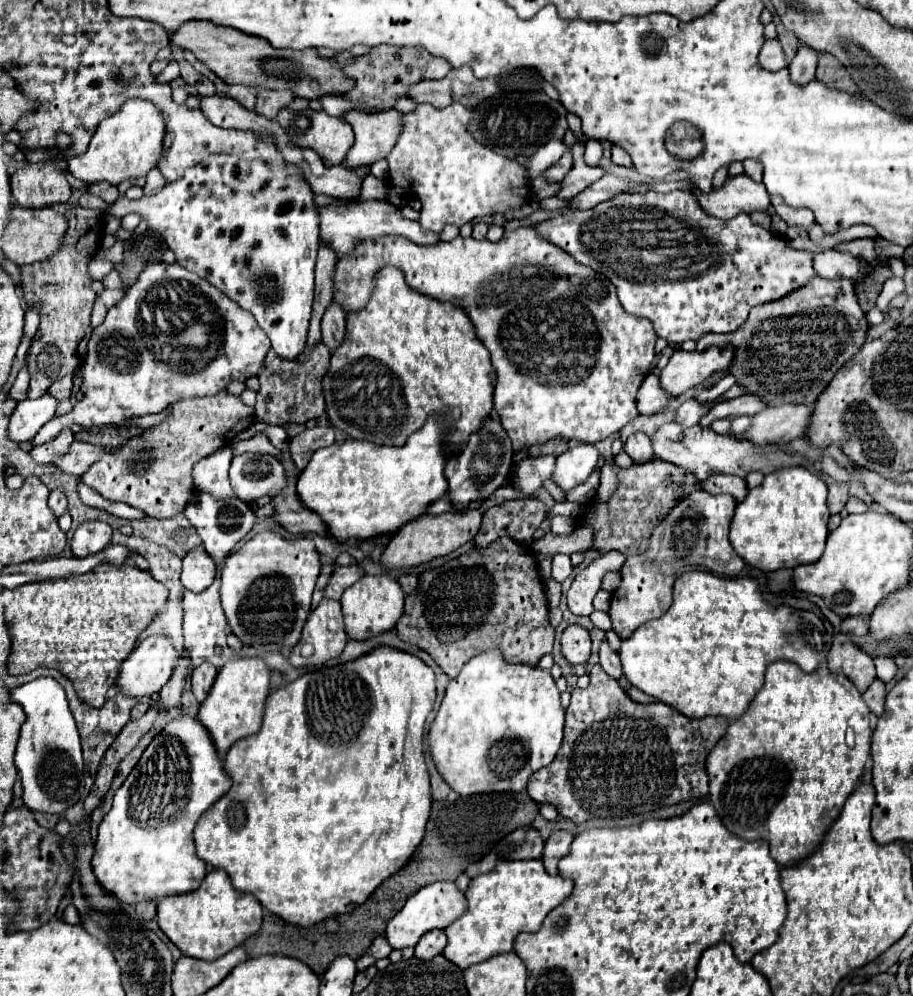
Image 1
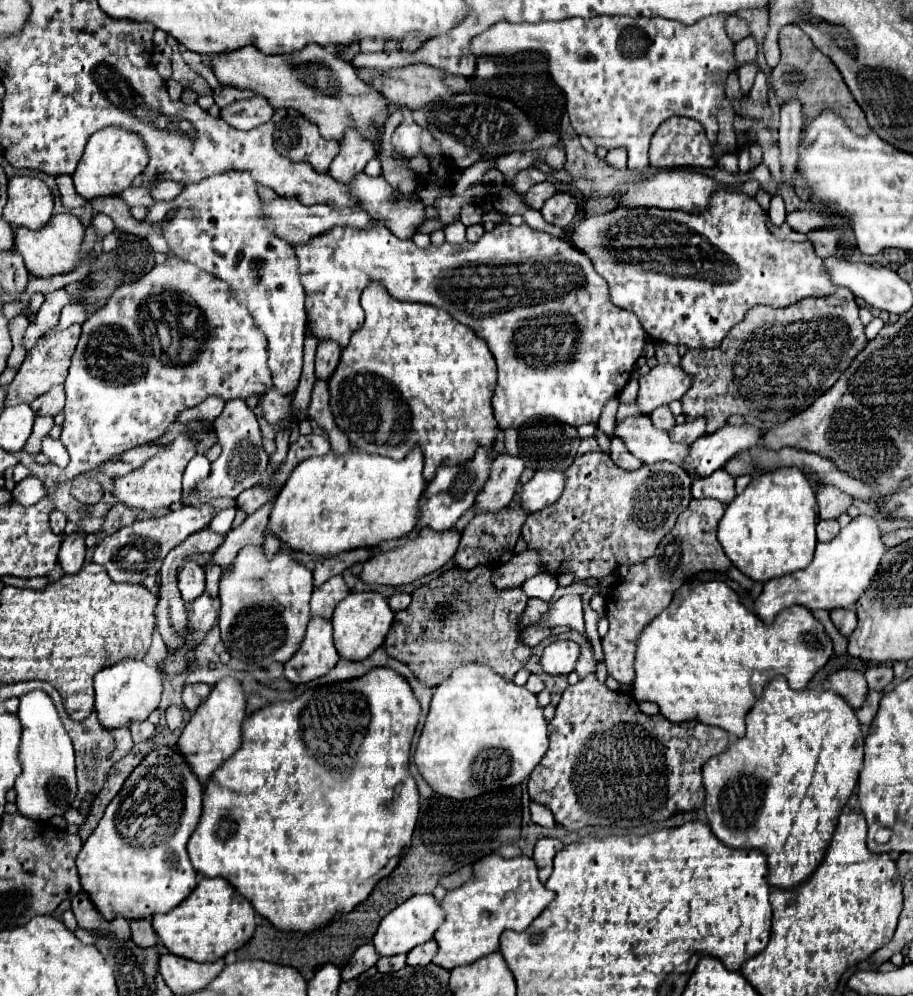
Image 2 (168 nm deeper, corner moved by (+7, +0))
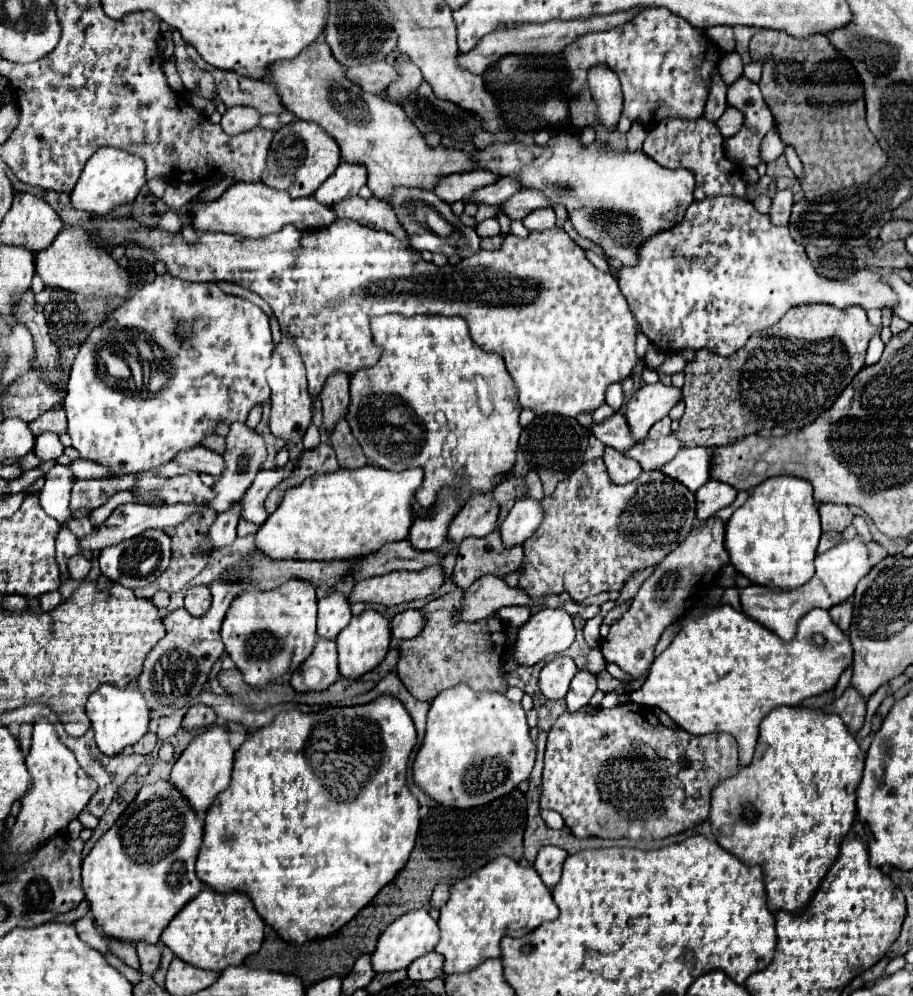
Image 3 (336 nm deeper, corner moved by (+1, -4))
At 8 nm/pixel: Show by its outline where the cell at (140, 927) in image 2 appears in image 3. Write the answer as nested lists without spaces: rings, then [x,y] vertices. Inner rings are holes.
[[[142,941],[142,943],[136,943],[136,951],[140,957],[140,971],[146,971],[148,975],[152,975],[160,965],[160,957],[162,957],[160,945],[150,945]]]

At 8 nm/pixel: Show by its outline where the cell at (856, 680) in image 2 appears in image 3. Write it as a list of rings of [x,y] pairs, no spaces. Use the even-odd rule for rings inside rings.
[[[850,685],[836,701],[834,713],[838,713],[852,733],[858,733],[866,721],[866,699]]]

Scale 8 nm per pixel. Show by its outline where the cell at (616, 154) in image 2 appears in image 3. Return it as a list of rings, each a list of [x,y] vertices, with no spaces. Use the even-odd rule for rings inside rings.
[[[630,127],[630,130],[626,133],[626,139],[628,139],[628,149],[630,149],[630,151],[642,150],[646,133],[648,133],[648,131],[646,131],[644,127]]]

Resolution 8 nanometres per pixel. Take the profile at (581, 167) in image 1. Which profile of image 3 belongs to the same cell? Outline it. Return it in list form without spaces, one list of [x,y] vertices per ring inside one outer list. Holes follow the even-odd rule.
[[[524,189],[520,191],[520,195],[510,197],[504,205],[502,211],[510,217],[510,219],[524,219],[528,213],[542,209],[548,205],[546,195],[542,195],[542,191],[538,189]]]

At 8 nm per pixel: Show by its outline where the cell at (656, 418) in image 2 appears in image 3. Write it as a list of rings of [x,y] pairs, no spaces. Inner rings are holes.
[[[670,417],[660,419],[660,421],[658,421],[658,423],[654,423],[654,427],[650,429],[648,437],[650,437],[650,439],[658,439],[658,437],[664,437],[664,435],[670,435],[670,433],[672,433],[670,423],[672,423],[672,419],[670,419]]]

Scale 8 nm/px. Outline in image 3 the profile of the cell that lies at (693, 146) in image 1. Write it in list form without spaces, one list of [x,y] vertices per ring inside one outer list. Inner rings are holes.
[[[666,119],[666,123],[658,123],[654,131],[648,131],[642,151],[652,157],[658,165],[668,169],[686,167],[696,177],[696,199],[708,199],[714,195],[742,195],[746,191],[746,183],[740,177],[740,169],[736,163],[726,159],[722,149],[722,133],[718,131],[716,123],[708,119],[694,119],[686,123],[684,119]]]

